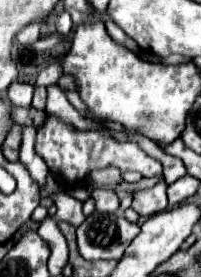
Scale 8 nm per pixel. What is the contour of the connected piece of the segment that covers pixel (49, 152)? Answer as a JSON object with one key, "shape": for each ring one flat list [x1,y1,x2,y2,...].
{"shape":[[46,114,44,122,36,128,36,154,48,164,50,172,58,174,66,184,78,184,88,178,92,170,114,166,122,172,136,170,144,178,162,174,162,164,148,156,136,142,132,140,116,140,110,132,100,130,78,130,64,120,60,120,56,114]]}

